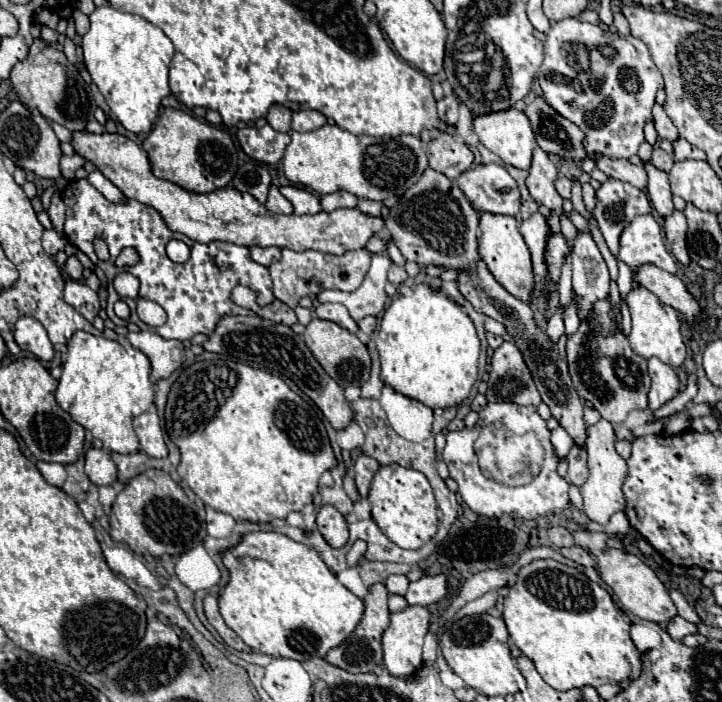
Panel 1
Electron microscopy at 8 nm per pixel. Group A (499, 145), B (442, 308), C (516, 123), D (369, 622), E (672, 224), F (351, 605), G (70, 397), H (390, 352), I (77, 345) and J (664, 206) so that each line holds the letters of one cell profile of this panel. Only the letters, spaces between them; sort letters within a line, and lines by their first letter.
A C
B H
D
E
F
G I
J

